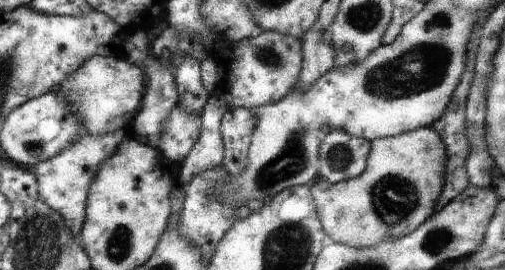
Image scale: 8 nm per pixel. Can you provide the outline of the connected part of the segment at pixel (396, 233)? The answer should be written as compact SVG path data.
M433 129L403 132L393 137L373 140L370 144L372 148L366 161L366 171L361 176L336 184L319 178L310 186L318 217L322 220L328 240L352 248L370 248L386 242L387 239L400 238L407 233L413 233L433 213L433 205L438 201L437 197L444 187L447 173L447 165L445 165L447 153L443 141Z

